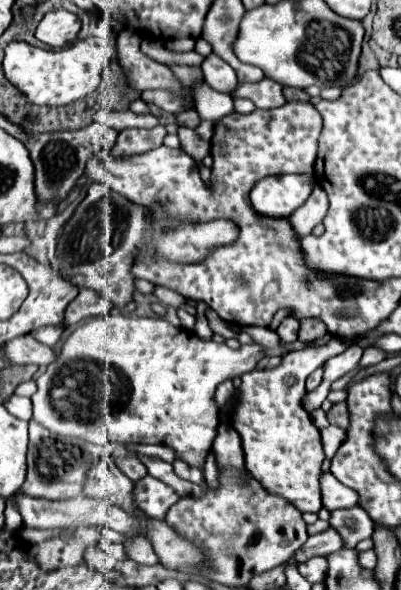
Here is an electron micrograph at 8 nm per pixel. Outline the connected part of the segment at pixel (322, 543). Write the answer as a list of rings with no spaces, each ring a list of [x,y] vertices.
[[[329,527],[327,531],[309,535],[307,543],[295,553],[295,559],[297,559],[297,563],[303,563],[315,555],[329,555],[343,547],[345,547],[345,541],[341,541],[341,535],[333,527]]]

